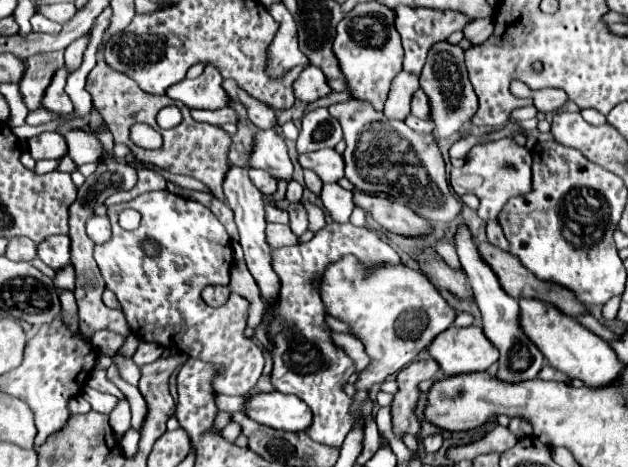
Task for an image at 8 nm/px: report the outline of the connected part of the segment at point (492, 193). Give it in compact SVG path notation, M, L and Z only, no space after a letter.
M504 137L498 141L488 141L474 145L468 155L466 163L462 167L452 167L449 182L456 195L474 193L480 199L478 217L482 221L496 221L500 209L506 205L506 201L514 195L530 193L532 189L532 155L526 147L520 147L512 137Z

